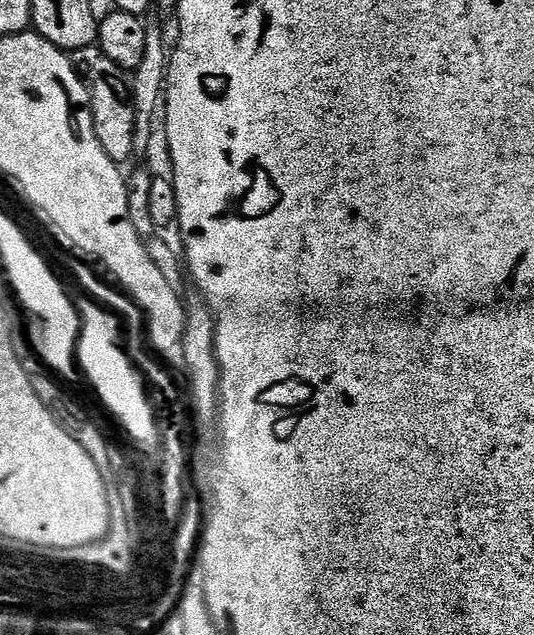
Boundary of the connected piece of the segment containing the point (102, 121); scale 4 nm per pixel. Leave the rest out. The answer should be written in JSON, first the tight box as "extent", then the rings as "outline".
{"extent":[72,51,135,167],"outline":[[[78,51],[72,57],[74,68],[90,93],[90,110],[92,123],[96,131],[96,139],[100,147],[104,147],[104,155],[112,159],[114,164],[122,167],[134,152],[134,115],[135,107],[132,100],[132,89],[129,84],[122,82],[124,71],[112,59],[102,56],[98,51]]]}

